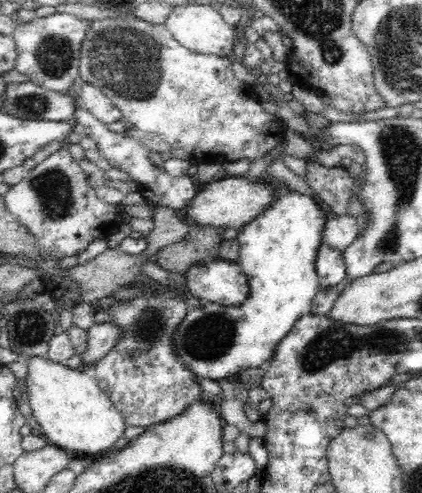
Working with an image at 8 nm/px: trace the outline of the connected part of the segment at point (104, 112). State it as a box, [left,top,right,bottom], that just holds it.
[80,83,122,127]

